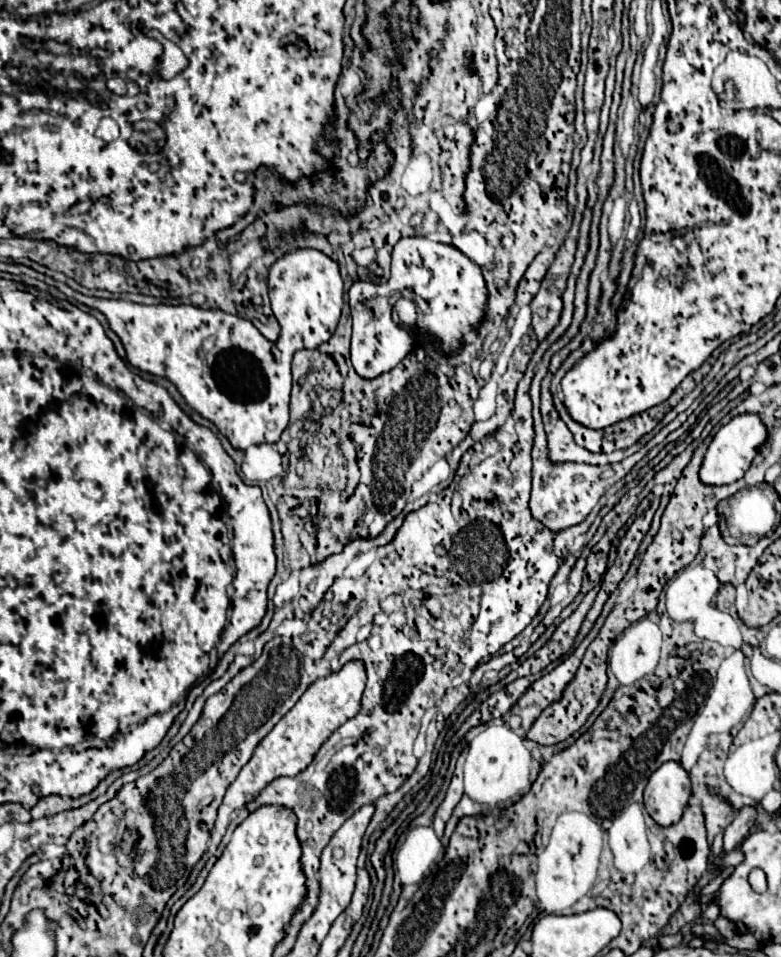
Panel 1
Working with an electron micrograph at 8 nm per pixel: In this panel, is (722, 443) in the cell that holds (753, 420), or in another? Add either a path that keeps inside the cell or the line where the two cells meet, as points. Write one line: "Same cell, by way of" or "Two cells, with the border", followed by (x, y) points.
Same cell, by way of (739, 437)

